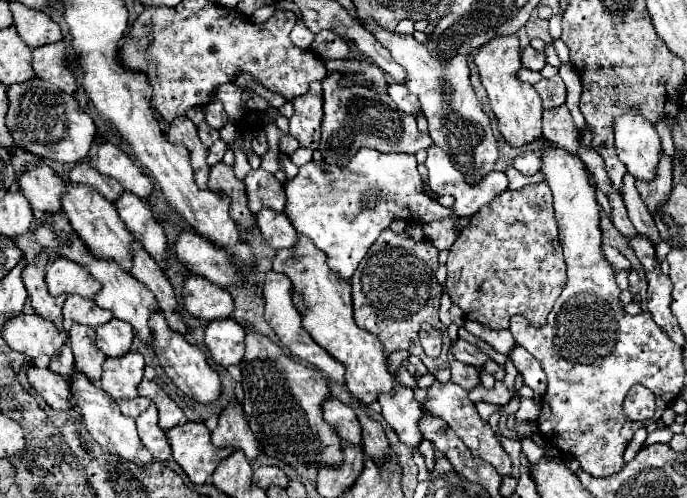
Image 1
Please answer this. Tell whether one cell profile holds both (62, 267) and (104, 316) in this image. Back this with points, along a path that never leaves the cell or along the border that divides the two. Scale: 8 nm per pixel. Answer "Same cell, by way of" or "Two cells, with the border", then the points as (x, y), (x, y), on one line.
Two cells, with the border (66, 296), (77, 295), (81, 298), (86, 298), (89, 300), (95, 299)

